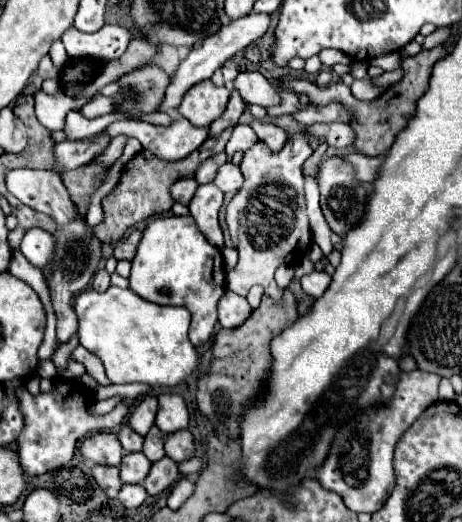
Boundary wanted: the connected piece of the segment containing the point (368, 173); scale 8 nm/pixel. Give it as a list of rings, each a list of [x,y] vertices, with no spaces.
[[[353,152],[353,154],[345,156],[345,160],[347,160],[349,164],[353,164],[355,174],[357,174],[357,178],[359,178],[361,182],[375,182],[375,178],[377,178],[377,174],[379,174],[379,168],[381,168],[381,164],[383,164],[383,160],[385,160],[385,154],[371,158],[371,156],[363,156],[363,154],[359,154],[359,152]]]

